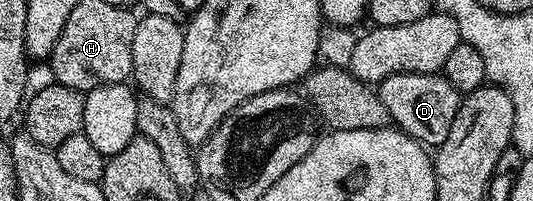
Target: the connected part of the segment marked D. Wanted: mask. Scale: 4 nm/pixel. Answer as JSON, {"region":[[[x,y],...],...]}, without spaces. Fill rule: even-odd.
{"region":[[[400,73],[377,84],[376,90],[384,109],[388,109],[393,126],[405,131],[427,148],[436,149],[448,137],[452,121],[456,121],[460,96],[445,75],[435,73]]]}

